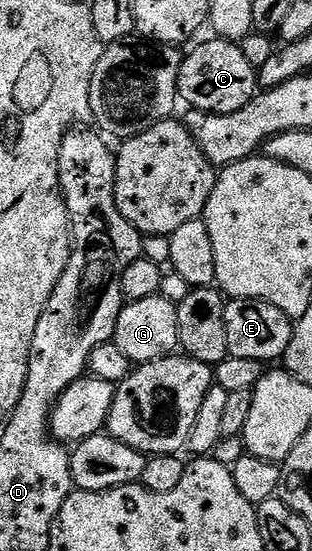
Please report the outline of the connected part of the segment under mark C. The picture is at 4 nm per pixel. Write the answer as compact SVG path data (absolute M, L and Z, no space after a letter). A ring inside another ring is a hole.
M209 37L190 55L181 60L177 93L195 111L207 111L211 115L226 115L243 109L259 91L259 71L241 52L240 46L226 39Z

